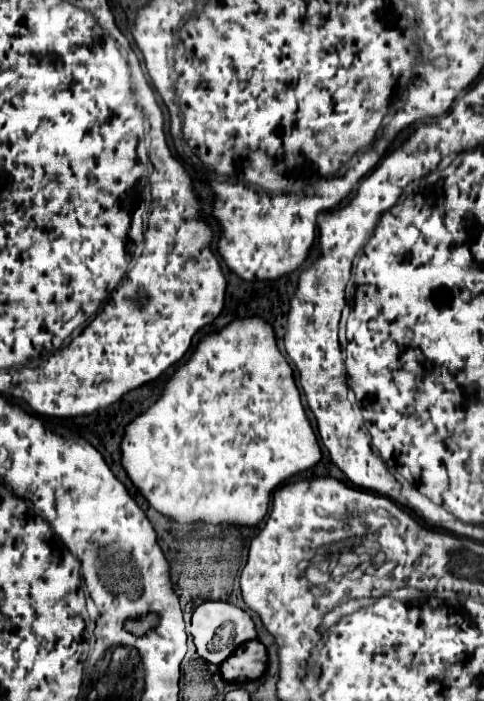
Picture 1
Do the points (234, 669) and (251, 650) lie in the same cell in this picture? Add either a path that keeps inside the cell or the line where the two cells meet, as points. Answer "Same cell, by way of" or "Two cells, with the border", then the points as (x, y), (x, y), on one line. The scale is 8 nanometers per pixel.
Same cell, by way of (244, 661)

